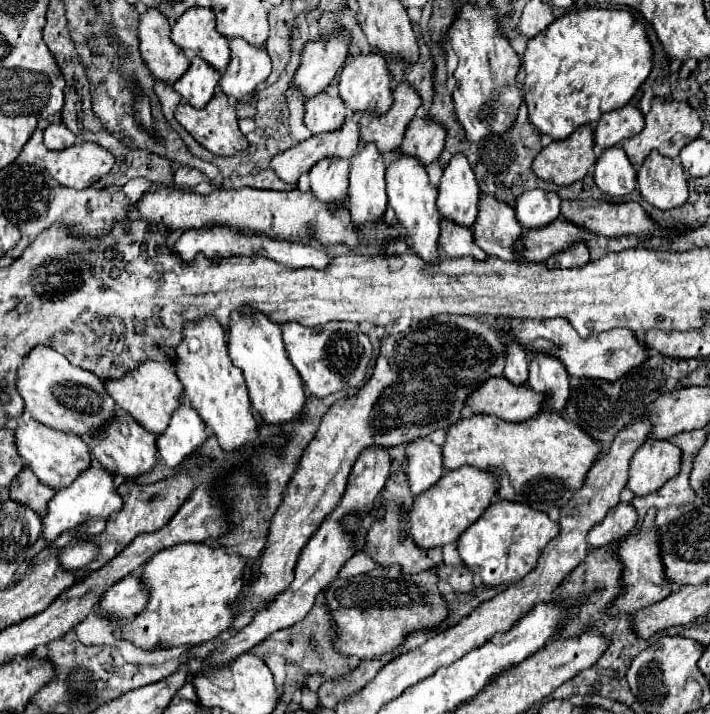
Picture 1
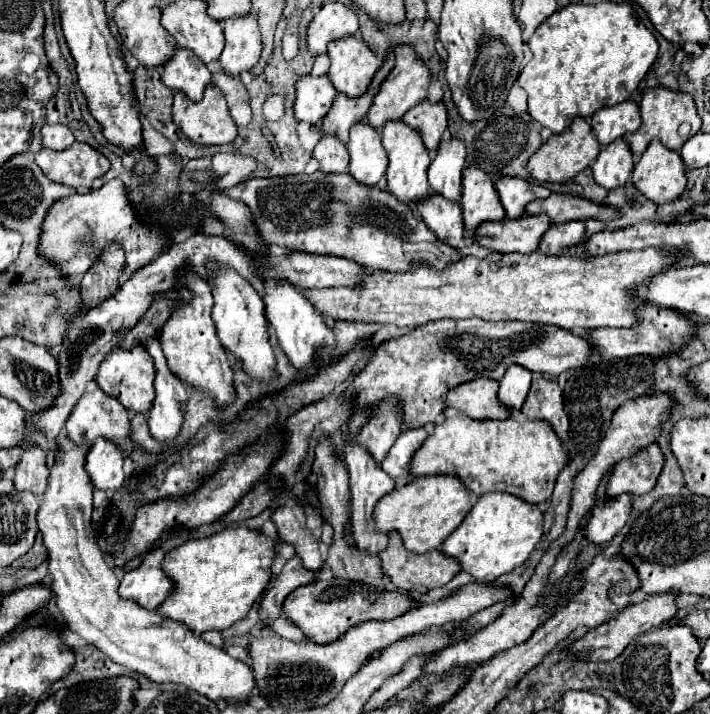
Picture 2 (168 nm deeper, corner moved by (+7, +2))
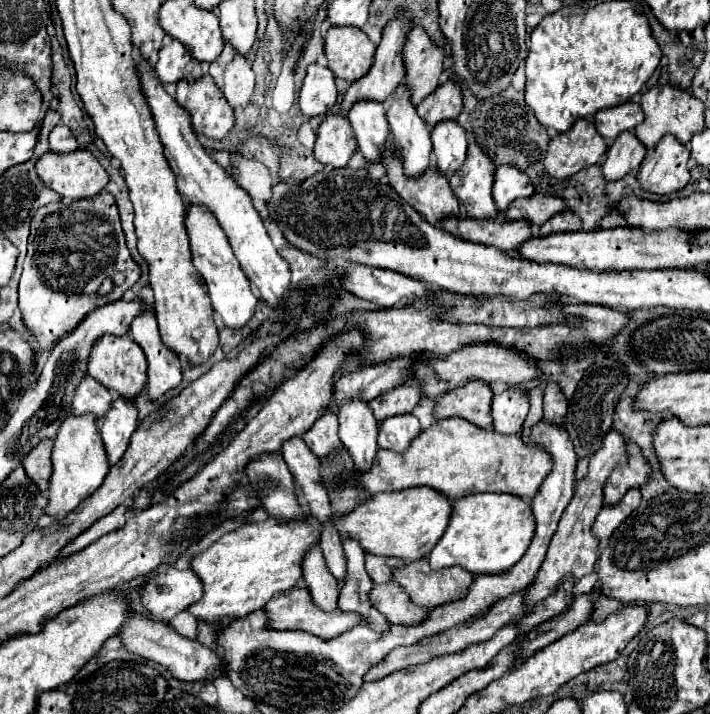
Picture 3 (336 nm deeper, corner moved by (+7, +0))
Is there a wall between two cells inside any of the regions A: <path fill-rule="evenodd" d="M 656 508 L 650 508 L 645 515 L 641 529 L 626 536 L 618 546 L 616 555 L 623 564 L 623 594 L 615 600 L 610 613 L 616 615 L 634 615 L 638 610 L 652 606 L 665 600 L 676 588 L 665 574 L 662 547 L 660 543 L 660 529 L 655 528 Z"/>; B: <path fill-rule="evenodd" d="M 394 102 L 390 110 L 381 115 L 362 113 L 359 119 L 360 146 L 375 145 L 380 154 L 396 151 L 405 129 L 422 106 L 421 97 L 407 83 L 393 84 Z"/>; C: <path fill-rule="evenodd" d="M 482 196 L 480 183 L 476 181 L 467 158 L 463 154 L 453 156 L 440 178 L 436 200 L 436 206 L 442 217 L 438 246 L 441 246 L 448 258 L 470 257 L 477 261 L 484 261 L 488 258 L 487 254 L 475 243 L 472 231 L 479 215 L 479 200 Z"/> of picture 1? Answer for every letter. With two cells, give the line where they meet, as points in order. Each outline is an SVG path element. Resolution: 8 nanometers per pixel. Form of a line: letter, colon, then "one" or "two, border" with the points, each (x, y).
A: one
B: one
C: two, border (442, 219), (453, 221), (456, 224), (464, 225), (471, 229)

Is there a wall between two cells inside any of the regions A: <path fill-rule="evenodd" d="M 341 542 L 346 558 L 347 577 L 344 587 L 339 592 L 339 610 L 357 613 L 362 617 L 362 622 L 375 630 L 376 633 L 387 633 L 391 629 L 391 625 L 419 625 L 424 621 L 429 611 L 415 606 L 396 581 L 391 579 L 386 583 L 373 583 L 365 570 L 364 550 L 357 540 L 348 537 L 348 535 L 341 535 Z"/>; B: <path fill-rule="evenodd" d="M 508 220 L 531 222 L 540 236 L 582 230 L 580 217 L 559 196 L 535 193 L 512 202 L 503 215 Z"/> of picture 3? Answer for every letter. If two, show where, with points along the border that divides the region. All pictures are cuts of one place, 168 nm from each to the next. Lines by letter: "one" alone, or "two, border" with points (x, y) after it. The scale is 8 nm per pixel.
A: two, border (373, 583), (368, 590), (367, 598), (391, 624)
B: two, border (569, 209), (552, 215), (537, 229)

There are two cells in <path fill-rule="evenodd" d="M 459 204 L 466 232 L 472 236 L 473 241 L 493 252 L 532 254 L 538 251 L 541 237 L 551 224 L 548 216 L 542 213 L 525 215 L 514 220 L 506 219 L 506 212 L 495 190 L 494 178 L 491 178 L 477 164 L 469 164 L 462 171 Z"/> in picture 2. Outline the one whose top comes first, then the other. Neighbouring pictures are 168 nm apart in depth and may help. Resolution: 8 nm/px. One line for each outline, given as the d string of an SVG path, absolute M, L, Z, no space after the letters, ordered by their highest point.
M469 164L462 171L459 204L466 232L470 235L483 222L500 222L506 219L506 212L495 190L494 178L477 164Z
M545 214L525 215L514 220L483 222L471 236L473 241L493 252L529 255L538 251L541 237L550 224Z

